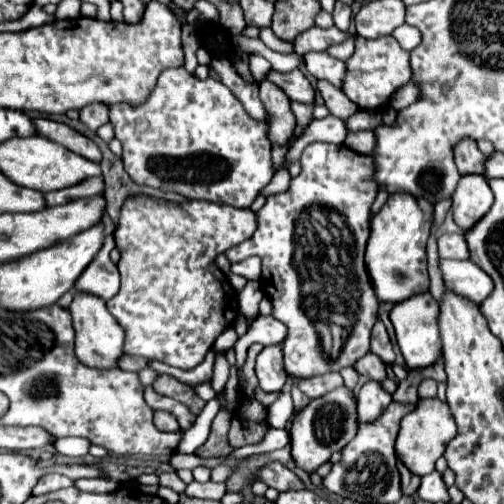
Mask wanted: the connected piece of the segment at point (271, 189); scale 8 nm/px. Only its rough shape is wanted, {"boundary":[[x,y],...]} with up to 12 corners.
{"boundary":[[288,170],[274,174],[262,196],[286,190],[290,184]]}

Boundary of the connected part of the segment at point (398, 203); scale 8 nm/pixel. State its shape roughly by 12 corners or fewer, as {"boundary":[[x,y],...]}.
{"boundary":[[394,194],[372,218],[366,268],[380,302],[428,290],[434,206]]}

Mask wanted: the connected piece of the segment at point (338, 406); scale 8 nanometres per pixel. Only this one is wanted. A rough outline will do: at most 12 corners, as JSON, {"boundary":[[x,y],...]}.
{"boundary":[[346,388],[312,400],[290,428],[292,458],[312,474],[356,436]]}

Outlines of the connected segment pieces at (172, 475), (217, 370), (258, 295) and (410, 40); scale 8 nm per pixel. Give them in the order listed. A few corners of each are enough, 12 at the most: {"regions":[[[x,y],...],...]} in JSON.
{"regions":[[[176,472],[160,474],[160,486],[182,492],[186,484]],[[218,354],[212,386],[220,392],[226,384],[230,364]],[[258,280],[238,292],[242,316],[258,316],[264,298]],[[410,24],[398,26],[392,36],[404,50],[420,44],[420,32]]]}

